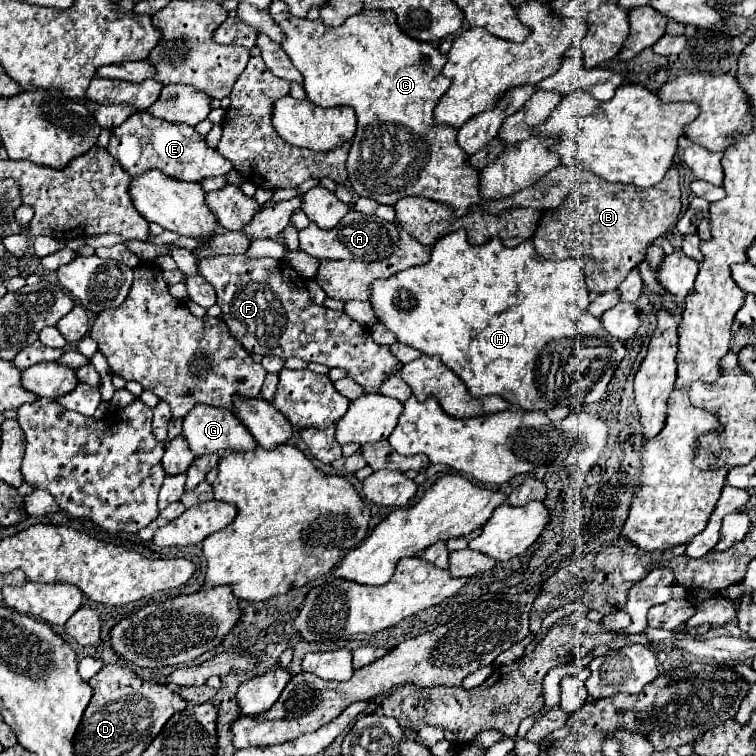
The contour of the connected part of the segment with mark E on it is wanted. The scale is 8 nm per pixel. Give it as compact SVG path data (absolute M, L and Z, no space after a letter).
M134 112L124 124L112 128L108 150L130 176L158 168L172 178L184 182L200 182L208 176L224 176L228 170L232 170L232 164L222 158L218 150L208 148L206 140L198 136L194 128L158 120L148 112Z

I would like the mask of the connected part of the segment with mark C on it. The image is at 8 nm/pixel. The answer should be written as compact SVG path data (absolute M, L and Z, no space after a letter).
M364 8L338 28L296 18L288 12L282 12L280 18L274 20L286 36L282 40L282 48L304 76L308 100L326 108L352 106L356 110L358 134L354 136L348 152L348 184L358 196L366 196L390 206L404 196L422 196L450 206L456 217L466 215L470 206L484 204L478 192L480 176L472 166L468 166L466 154L456 142L456 130L450 126L438 126L434 122L434 108L442 94L450 88L450 80L442 76L446 56L442 56L438 48L406 36L398 28L392 10Z

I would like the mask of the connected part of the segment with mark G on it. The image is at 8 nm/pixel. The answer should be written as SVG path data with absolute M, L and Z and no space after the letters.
M196 406L182 418L182 436L186 438L192 454L204 456L204 454L214 454L214 452L224 452L224 450L252 450L256 446L256 440L252 434L242 426L242 422L234 416L232 410L218 410L214 406Z

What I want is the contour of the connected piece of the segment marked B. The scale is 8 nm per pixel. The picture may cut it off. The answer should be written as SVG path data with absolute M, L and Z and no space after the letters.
M672 166L662 182L652 188L638 188L630 184L612 184L602 178L594 178L588 182L582 182L580 188L572 190L566 196L566 202L554 210L546 210L542 214L540 226L534 232L534 248L542 258L568 258L568 256L580 256L586 262L584 276L588 282L588 290L594 294L610 292L620 286L620 282L628 276L628 272L638 266L638 262L646 256L646 246L652 244L656 238L664 236L672 224L676 224L680 214L680 186L678 186L678 170Z

